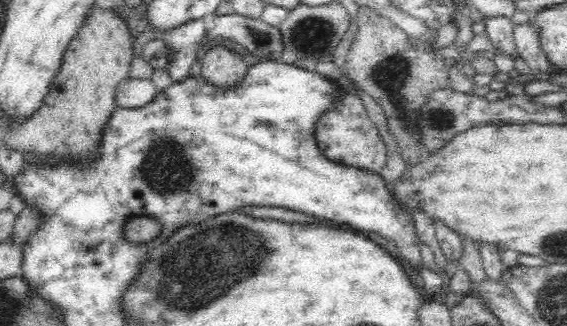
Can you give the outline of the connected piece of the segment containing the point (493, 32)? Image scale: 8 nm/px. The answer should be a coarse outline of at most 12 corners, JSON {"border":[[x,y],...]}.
{"border":[[485,17],[486,36],[498,60],[519,59],[514,22]]}

